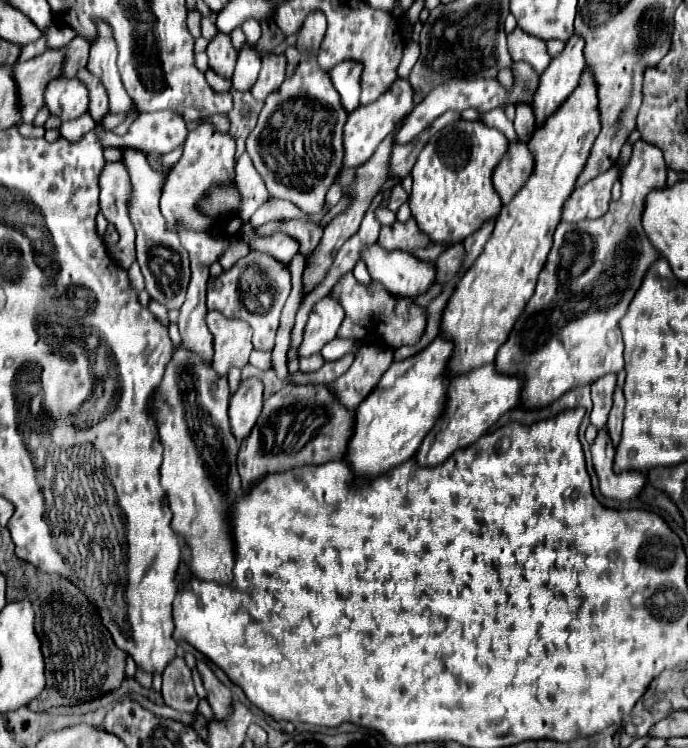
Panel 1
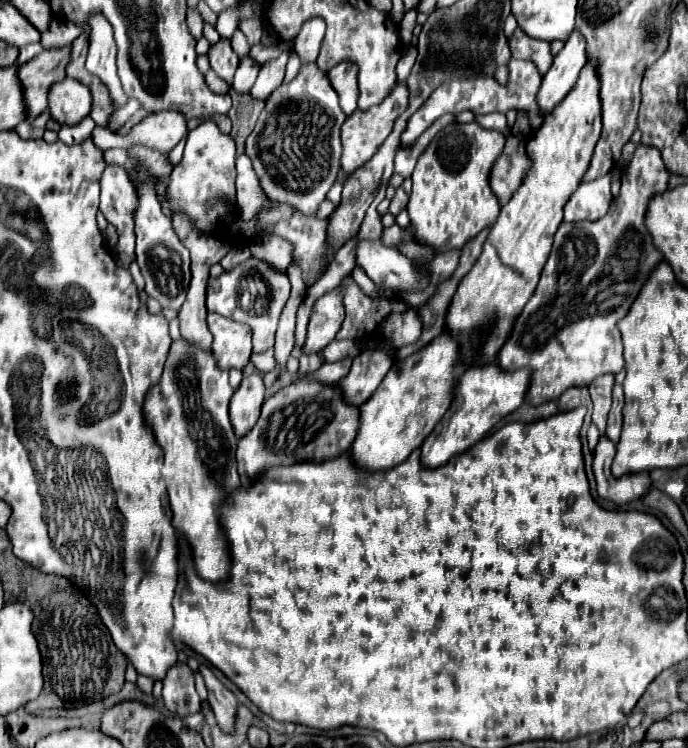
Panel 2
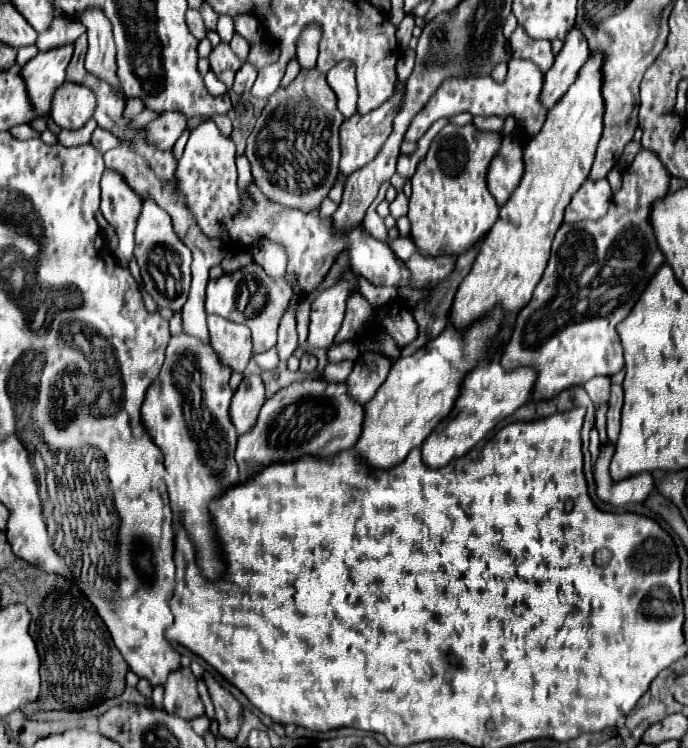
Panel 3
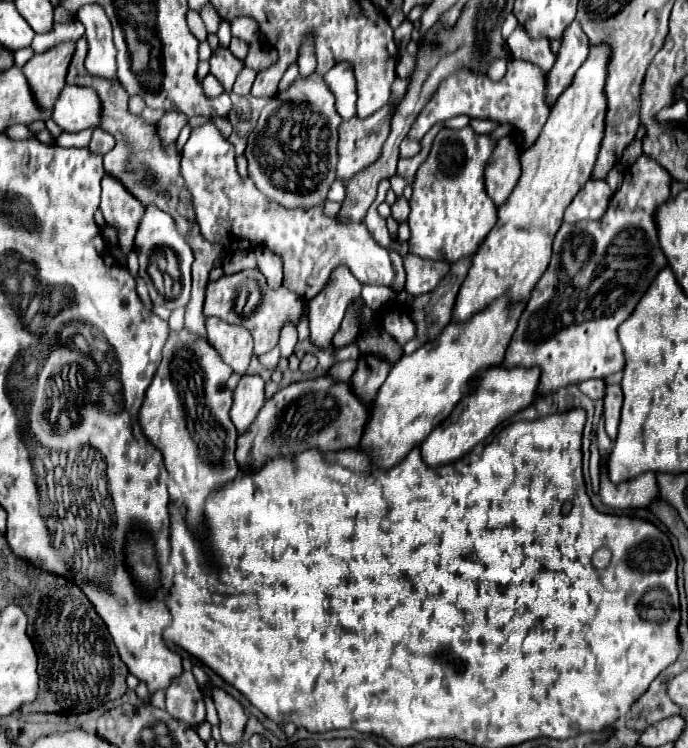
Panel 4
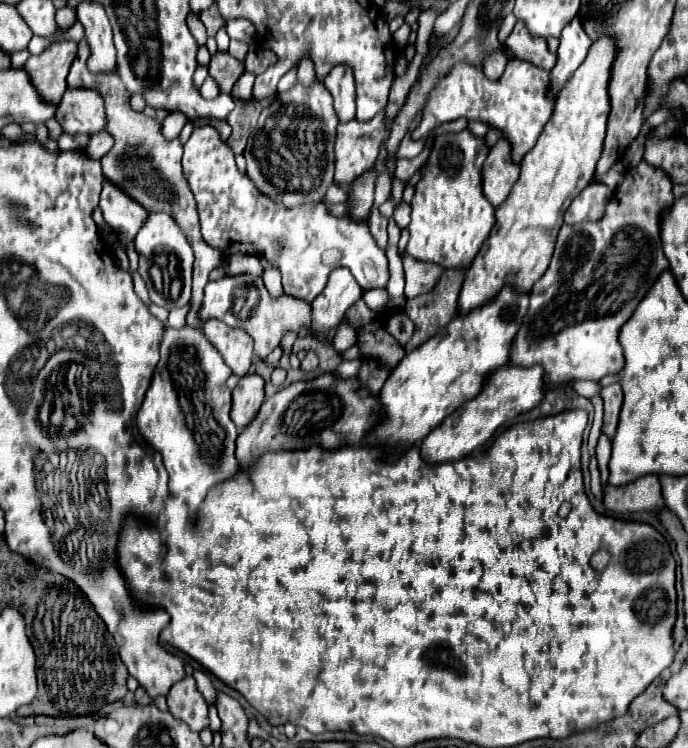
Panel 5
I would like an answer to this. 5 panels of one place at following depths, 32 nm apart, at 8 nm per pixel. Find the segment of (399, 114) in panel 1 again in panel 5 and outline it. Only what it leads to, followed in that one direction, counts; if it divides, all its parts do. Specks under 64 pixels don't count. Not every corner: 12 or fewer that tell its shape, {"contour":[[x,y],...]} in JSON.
{"contour":[[386,110],[338,124],[334,180],[344,186],[372,168]]}

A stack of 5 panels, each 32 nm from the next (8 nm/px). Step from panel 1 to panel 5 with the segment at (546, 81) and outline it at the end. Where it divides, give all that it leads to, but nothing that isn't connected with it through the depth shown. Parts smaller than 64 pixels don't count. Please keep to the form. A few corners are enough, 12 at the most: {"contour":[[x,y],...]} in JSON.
{"contour":[[574,18],[560,36],[550,72],[558,94],[586,60],[592,40]]}

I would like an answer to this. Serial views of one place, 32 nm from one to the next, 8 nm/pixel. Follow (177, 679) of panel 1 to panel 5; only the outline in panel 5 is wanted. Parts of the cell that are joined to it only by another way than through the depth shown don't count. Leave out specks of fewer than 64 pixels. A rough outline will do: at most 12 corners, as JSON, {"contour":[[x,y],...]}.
{"contour":[[192,674],[170,688],[170,714],[194,732],[208,726],[208,704]]}

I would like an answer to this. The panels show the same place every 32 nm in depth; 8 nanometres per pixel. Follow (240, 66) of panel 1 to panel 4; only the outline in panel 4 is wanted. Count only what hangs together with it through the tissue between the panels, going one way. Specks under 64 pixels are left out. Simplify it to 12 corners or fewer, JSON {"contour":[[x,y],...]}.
{"contour":[[242,68],[236,84],[234,94],[248,94],[256,72],[252,68]]}

